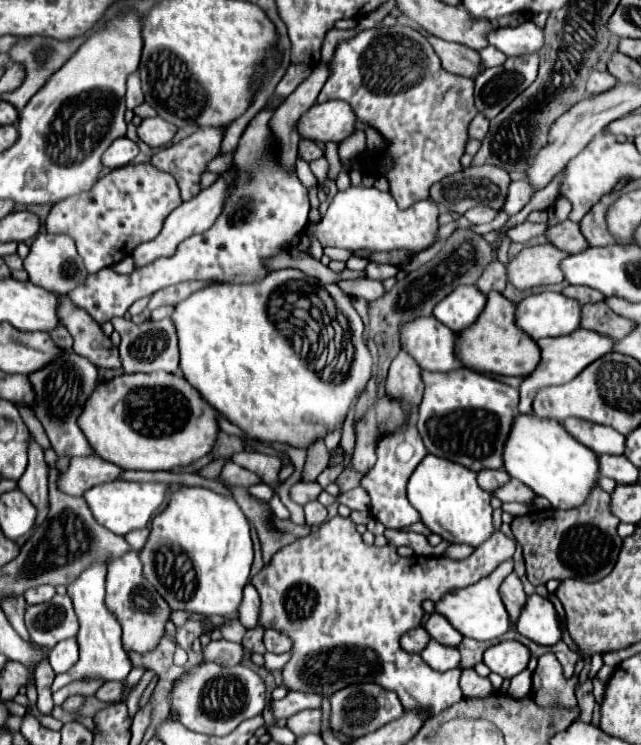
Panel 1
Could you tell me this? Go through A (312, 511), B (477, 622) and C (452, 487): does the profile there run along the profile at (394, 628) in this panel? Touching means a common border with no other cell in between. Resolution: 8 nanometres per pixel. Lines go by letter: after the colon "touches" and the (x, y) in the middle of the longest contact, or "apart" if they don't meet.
A: touches (319, 524)
B: touches (473, 583)
C: touches (486, 539)

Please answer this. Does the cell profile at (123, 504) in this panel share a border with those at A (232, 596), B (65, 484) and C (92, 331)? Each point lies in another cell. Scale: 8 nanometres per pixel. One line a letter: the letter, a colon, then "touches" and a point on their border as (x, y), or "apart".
A: touches (152, 515)
B: touches (97, 484)
C: apart

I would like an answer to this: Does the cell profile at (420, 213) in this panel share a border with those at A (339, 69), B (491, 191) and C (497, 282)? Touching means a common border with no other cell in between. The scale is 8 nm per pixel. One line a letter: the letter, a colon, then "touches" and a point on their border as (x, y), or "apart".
A: touches (404, 208)
B: touches (435, 202)
C: apart

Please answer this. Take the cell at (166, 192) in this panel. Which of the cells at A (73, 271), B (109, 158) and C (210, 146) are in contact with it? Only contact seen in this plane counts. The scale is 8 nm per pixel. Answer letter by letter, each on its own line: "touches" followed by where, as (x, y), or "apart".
A: touches (75, 247)
B: touches (119, 167)
C: touches (171, 175)

